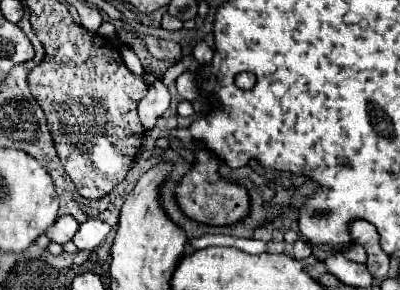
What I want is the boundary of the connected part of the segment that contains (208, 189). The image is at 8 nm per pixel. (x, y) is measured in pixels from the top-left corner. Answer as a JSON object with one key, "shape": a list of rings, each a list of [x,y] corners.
{"shape":[[[197,152],[193,170],[187,176],[183,176],[175,194],[181,210],[189,218],[203,224],[213,224],[213,226],[225,226],[225,224],[235,224],[243,220],[249,214],[249,206],[251,206],[247,188],[243,188],[241,184],[223,180],[219,176],[219,160],[209,152]]]}

